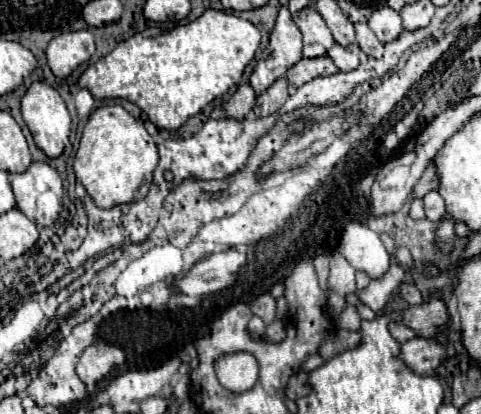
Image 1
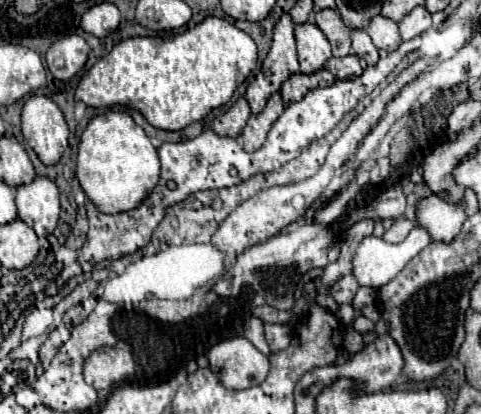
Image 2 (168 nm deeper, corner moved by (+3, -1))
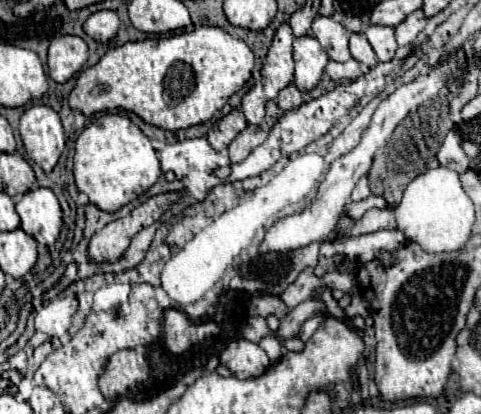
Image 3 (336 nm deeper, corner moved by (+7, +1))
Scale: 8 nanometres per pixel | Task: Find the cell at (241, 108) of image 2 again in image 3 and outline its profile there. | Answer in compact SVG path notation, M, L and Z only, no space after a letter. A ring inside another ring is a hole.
M231 110L225 118L221 118L208 131L206 137L215 150L227 150L231 140L243 132L247 126L245 116L241 110Z

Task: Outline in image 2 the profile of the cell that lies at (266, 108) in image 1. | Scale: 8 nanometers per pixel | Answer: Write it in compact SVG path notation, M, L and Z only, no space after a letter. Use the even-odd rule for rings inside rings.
M275 92L267 100L267 106L259 114L251 114L249 116L247 126L243 128L243 134L241 134L241 146L243 146L243 150L253 152L253 150L257 150L265 142L271 124L281 116L283 108L285 108L283 98L281 98L279 92Z

